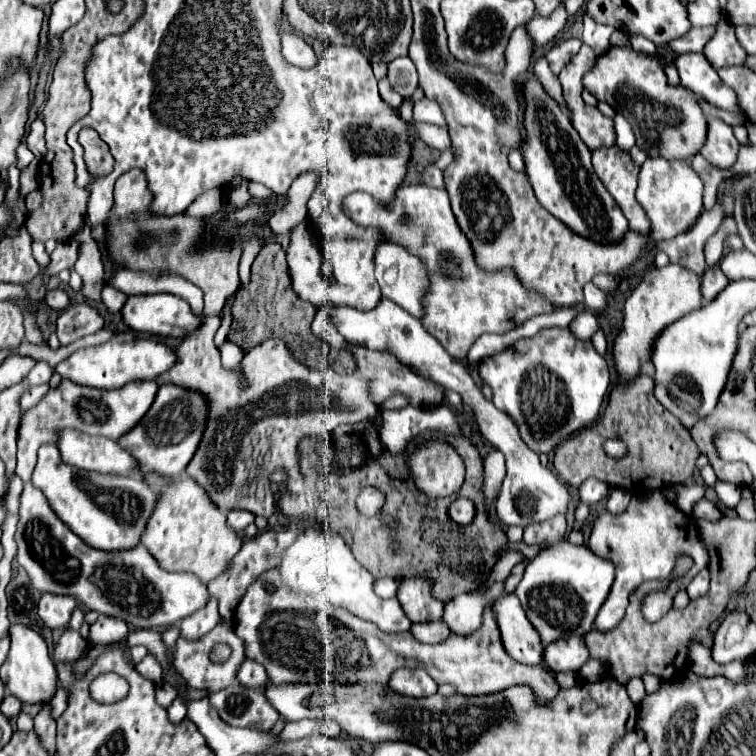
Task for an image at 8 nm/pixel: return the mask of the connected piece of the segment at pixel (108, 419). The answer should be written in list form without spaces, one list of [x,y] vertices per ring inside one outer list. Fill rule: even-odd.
[[[63,380],[59,388],[49,388],[49,392],[41,398],[41,402],[33,406],[33,410],[27,410],[25,414],[27,426],[19,428],[17,470],[15,470],[17,476],[23,482],[31,480],[31,472],[37,461],[37,448],[41,444],[51,444],[53,434],[57,430],[71,428],[71,430],[81,430],[91,436],[107,436],[117,442],[123,434],[133,430],[133,426],[137,426],[137,422],[147,414],[157,390],[159,390],[159,384],[155,380],[135,380],[117,390],[87,388],[71,380]]]

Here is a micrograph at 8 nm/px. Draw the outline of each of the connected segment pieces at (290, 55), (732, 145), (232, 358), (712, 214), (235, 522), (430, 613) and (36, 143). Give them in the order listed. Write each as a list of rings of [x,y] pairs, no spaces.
[[[279,30],[281,36],[281,54],[287,62],[299,66],[299,68],[311,68],[317,64],[317,56],[313,48],[299,36],[287,34],[285,30]]]
[[[707,116],[707,140],[701,148],[701,154],[719,168],[729,168],[737,160],[739,142],[733,136],[733,128],[723,120]]]
[[[225,342],[221,348],[221,362],[223,362],[223,368],[225,370],[241,370],[241,360],[245,356],[245,352],[237,346],[237,344],[231,344],[231,342]]]
[[[731,194],[729,196],[721,196],[721,204],[715,204],[713,210],[709,212],[703,212],[699,216],[699,222],[695,222],[695,226],[691,230],[687,230],[685,234],[679,234],[677,238],[671,238],[667,242],[661,242],[657,244],[657,248],[647,256],[643,258],[635,268],[637,268],[637,276],[645,272],[645,268],[653,262],[653,256],[657,250],[663,250],[669,254],[671,262],[677,262],[677,264],[683,264],[685,268],[689,266],[689,270],[693,270],[695,274],[703,274],[705,272],[705,254],[703,254],[703,248],[705,248],[705,242],[709,240],[709,230],[717,230],[723,216],[733,212],[733,198]]]
[[[229,510],[227,512],[227,524],[235,530],[235,532],[243,532],[247,524],[251,524],[255,520],[255,516],[247,510]]]
[[[425,578],[403,580],[397,598],[411,622],[443,620],[443,602],[431,596],[431,586]]]
[[[39,115],[32,122],[30,131],[26,137],[28,148],[33,152],[37,160],[43,159],[43,156],[47,153],[44,135],[45,126],[43,123],[43,115]]]

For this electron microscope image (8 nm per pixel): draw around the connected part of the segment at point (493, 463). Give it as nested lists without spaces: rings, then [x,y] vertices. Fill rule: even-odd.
[[[493,450],[487,454],[485,462],[485,496],[487,496],[487,506],[491,506],[493,498],[499,494],[499,486],[505,478],[505,458],[499,450]]]

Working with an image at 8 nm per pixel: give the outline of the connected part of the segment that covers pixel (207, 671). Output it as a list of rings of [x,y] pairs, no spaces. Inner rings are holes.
[[[217,624],[213,628],[211,634],[203,636],[201,640],[195,640],[195,642],[187,642],[185,638],[179,638],[177,640],[177,650],[175,650],[175,668],[181,672],[181,676],[185,678],[187,686],[191,688],[197,688],[197,690],[205,690],[207,694],[213,694],[219,690],[227,688],[232,682],[235,682],[235,676],[237,676],[237,666],[241,666],[241,662],[245,660],[245,644],[241,642],[241,638],[237,638],[237,634],[233,634],[233,628],[227,626],[227,624]],[[219,642],[225,642],[233,648],[231,652],[231,658],[223,664],[213,664],[209,660],[209,652],[215,644]]]

